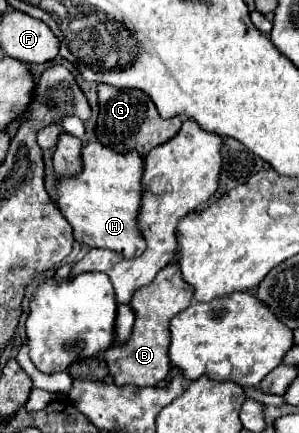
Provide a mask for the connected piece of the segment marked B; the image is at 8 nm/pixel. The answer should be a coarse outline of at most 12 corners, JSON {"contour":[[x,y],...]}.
{"contour":[[176,261],[130,301],[132,337],[104,353],[116,385],[172,371],[170,321],[194,299]]}

